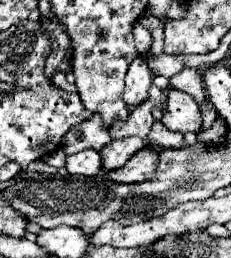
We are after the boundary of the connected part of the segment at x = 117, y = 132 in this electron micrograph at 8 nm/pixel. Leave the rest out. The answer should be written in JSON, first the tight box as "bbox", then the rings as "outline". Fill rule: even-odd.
{"bbox":[110,85,162,139],"outline":[[[152,85],[148,91],[148,99],[144,103],[140,103],[138,107],[134,107],[126,121],[114,121],[112,123],[112,127],[110,127],[112,137],[122,139],[122,137],[138,135],[138,137],[146,139],[152,123],[156,121],[152,113],[160,103],[162,103],[162,91],[156,85]]]}

